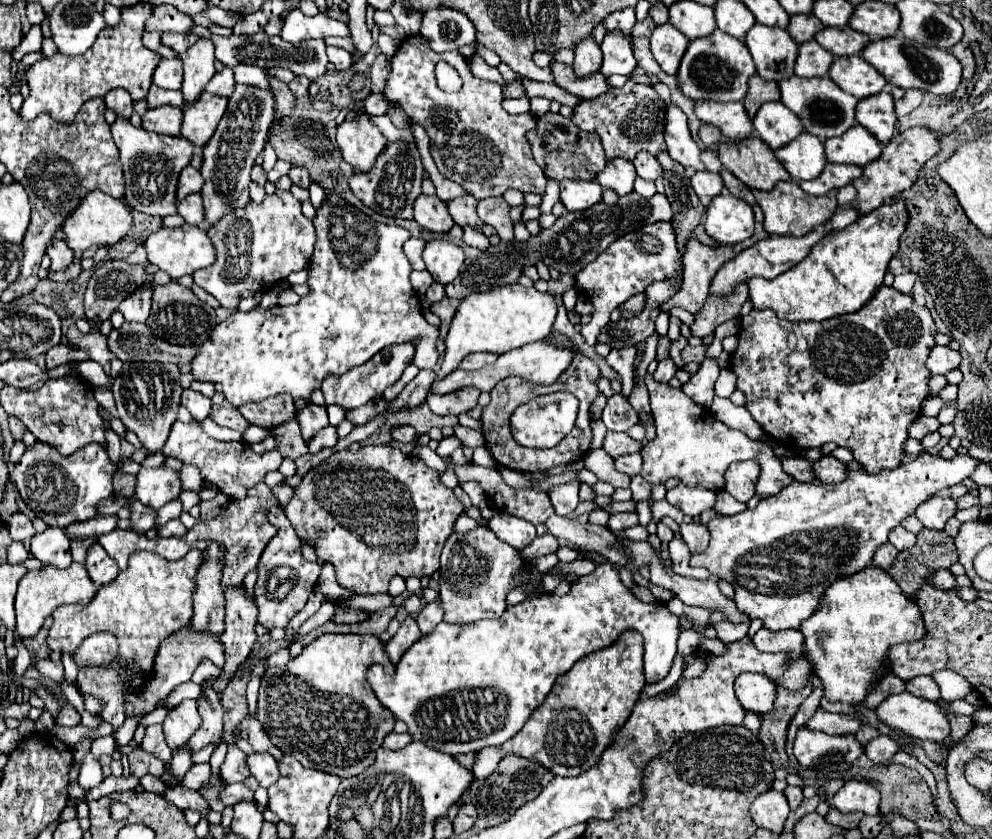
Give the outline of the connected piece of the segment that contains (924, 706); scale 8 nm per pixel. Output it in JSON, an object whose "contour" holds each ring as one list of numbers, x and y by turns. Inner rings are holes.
{"contour":[[909,692,893,694,885,698,877,710,877,718,891,726,899,728,905,734,923,740,941,742,949,736,949,722,935,702,913,696]]}

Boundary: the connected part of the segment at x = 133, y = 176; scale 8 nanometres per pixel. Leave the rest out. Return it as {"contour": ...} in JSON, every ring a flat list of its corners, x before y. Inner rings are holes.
{"contour":[[117,118,111,126,113,140,121,152,121,164,125,174,125,202,145,214,167,216,177,212,177,180,181,170,191,162,193,142,183,136,161,136,147,132,143,128,135,128,129,120]]}

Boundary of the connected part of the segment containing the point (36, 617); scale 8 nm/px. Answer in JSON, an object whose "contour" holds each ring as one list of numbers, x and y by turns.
{"contour":[[73,562,65,570,57,570,53,566,45,566,41,570,29,570,17,588,17,598,15,598,15,612,17,612,17,636,19,638,33,638,39,628,43,626,45,618,59,606,63,604,89,604,95,596,95,586,85,570,83,564]]}

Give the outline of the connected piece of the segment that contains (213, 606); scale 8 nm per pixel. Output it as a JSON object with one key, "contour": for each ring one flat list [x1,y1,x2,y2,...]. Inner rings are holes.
{"contour":[[209,542,207,558,203,560,197,574,195,588,195,614,191,624,195,632,207,632,213,636,221,636,225,632,225,596,221,590,221,564,223,552,215,542]]}

